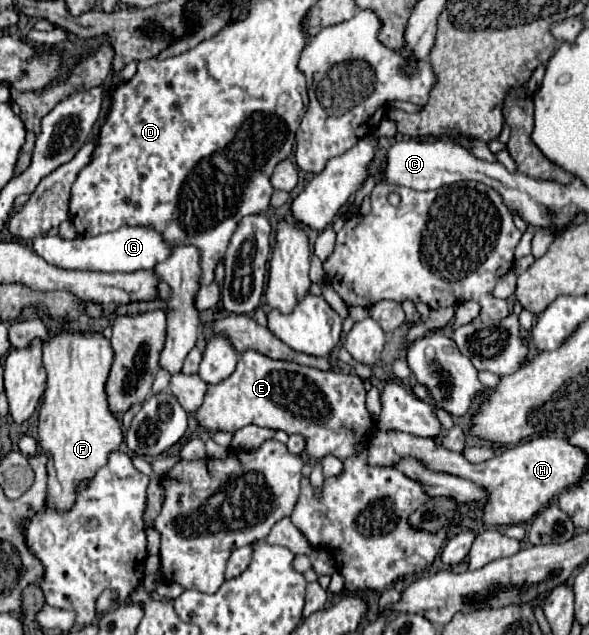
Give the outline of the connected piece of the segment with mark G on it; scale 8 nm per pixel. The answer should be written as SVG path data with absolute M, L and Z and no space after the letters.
M120 227L118 231L104 233L98 237L76 237L72 241L64 241L56 237L34 237L34 251L48 261L50 265L62 269L84 269L84 271L106 271L106 273L132 273L140 269L154 269L156 263L168 259L172 255L172 247L164 241L162 233L154 227Z

